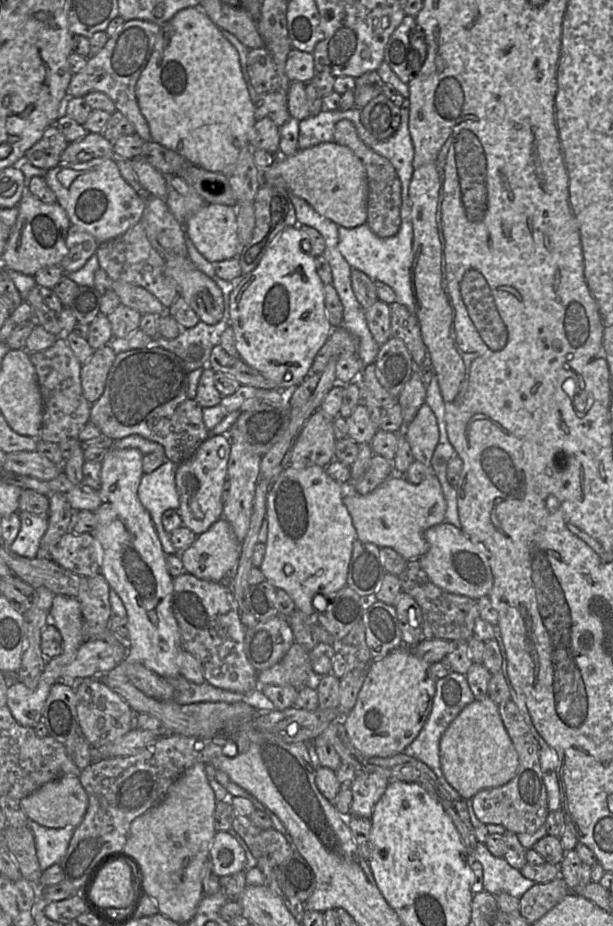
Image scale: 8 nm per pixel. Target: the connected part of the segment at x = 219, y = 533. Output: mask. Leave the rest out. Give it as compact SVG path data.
M221 517L204 533L198 535L187 549L180 552L185 571L195 577L213 582L225 582L231 571L235 571L241 554L241 542L230 523Z

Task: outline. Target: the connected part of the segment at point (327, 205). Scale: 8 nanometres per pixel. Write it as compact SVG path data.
M325 142L298 150L290 156L276 157L268 168L261 171L262 182L276 188L283 188L290 195L297 196L308 202L321 216L328 218L338 226L355 228L366 223L368 202L368 181L365 167L354 152L336 142Z

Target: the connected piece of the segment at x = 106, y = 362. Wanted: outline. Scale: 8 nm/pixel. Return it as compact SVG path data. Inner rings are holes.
M111 342L94 350L91 358L81 367L81 386L85 398L91 404L95 403L102 395L109 370L116 358Z

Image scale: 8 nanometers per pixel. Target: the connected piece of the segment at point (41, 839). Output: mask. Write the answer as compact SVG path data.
M27 818L27 825L34 834L36 855L41 870L59 863L68 849L75 827L67 825L63 828L49 828L30 818Z

